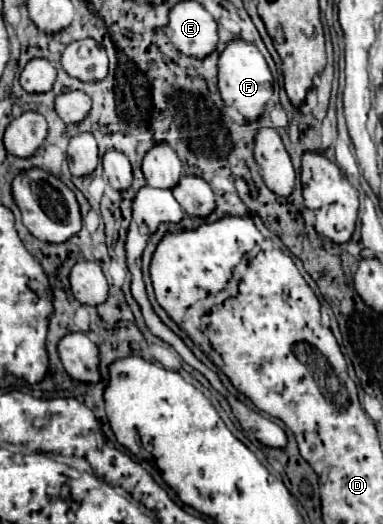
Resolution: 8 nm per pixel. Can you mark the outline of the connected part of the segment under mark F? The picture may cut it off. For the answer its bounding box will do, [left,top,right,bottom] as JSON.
[218,40,274,122]

